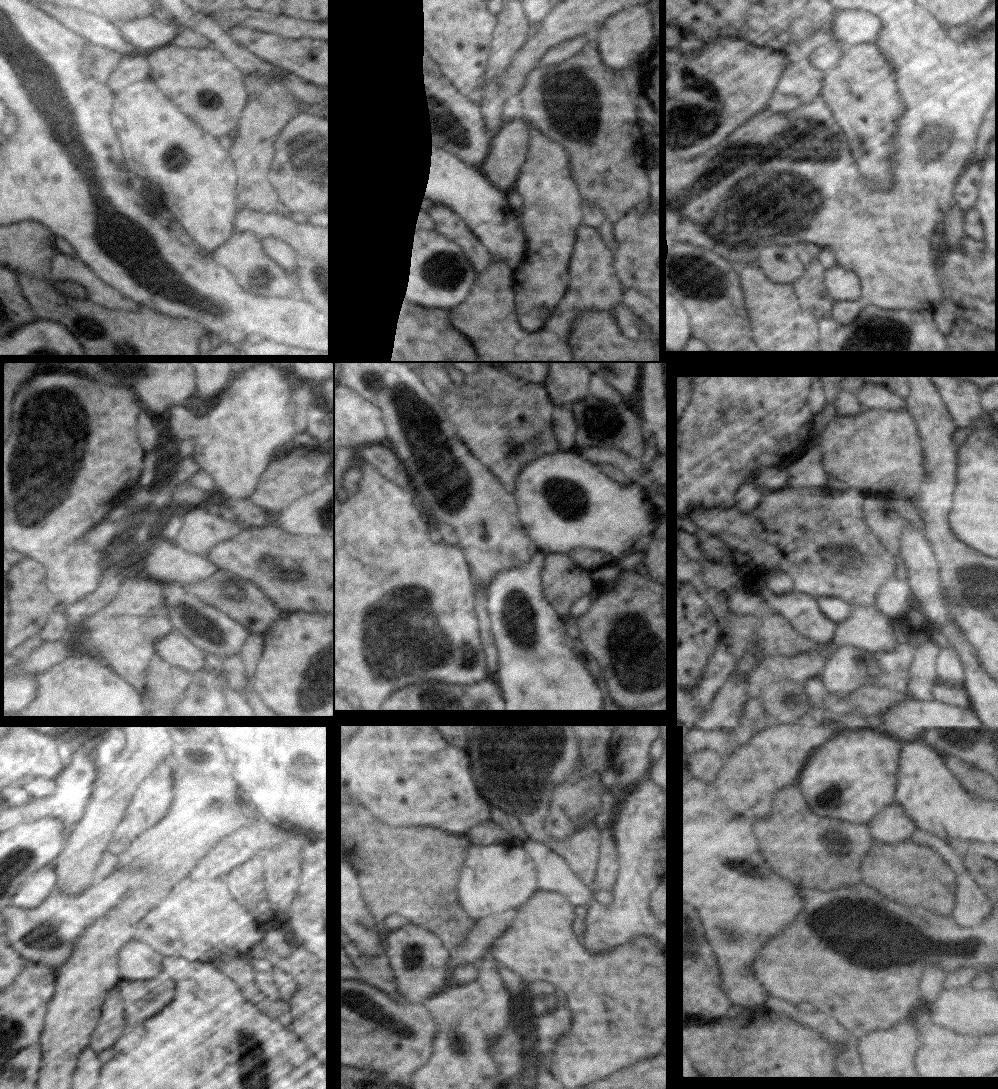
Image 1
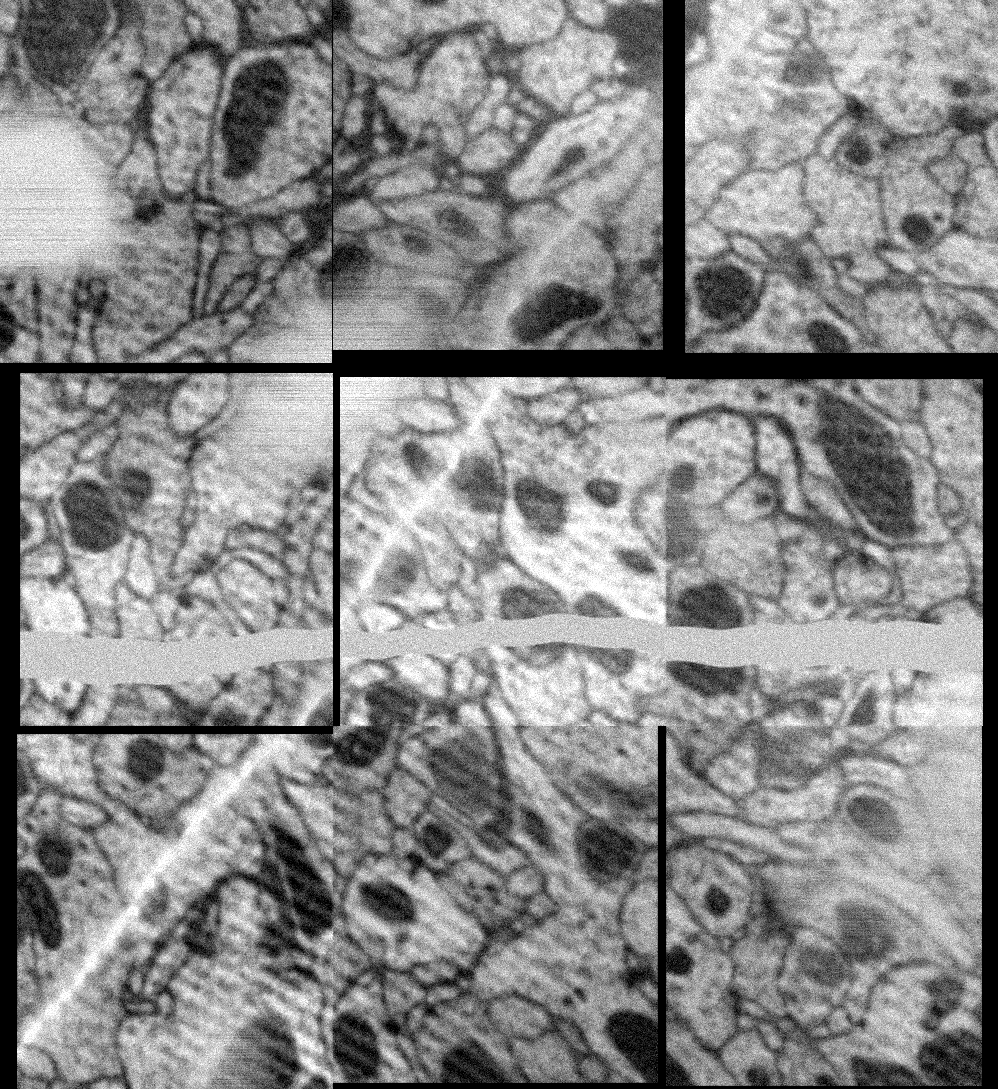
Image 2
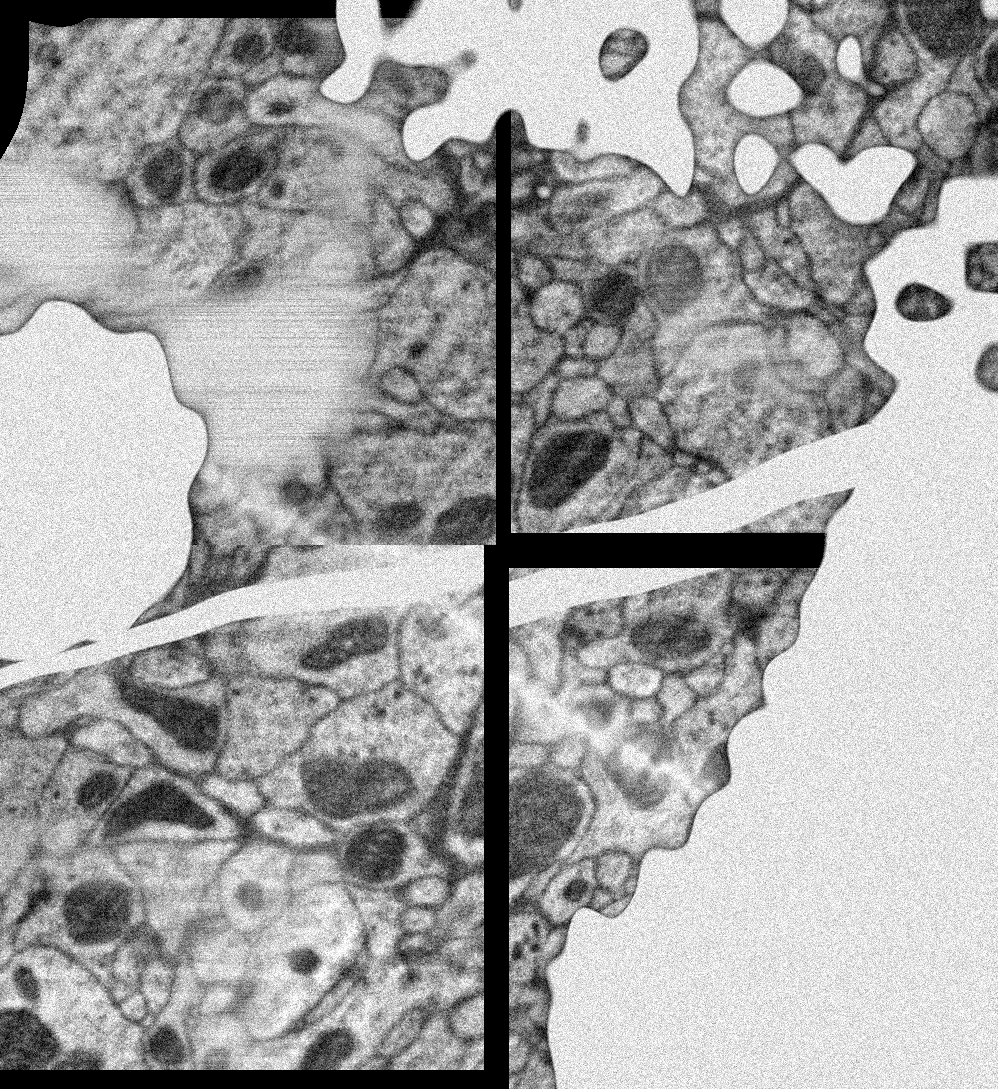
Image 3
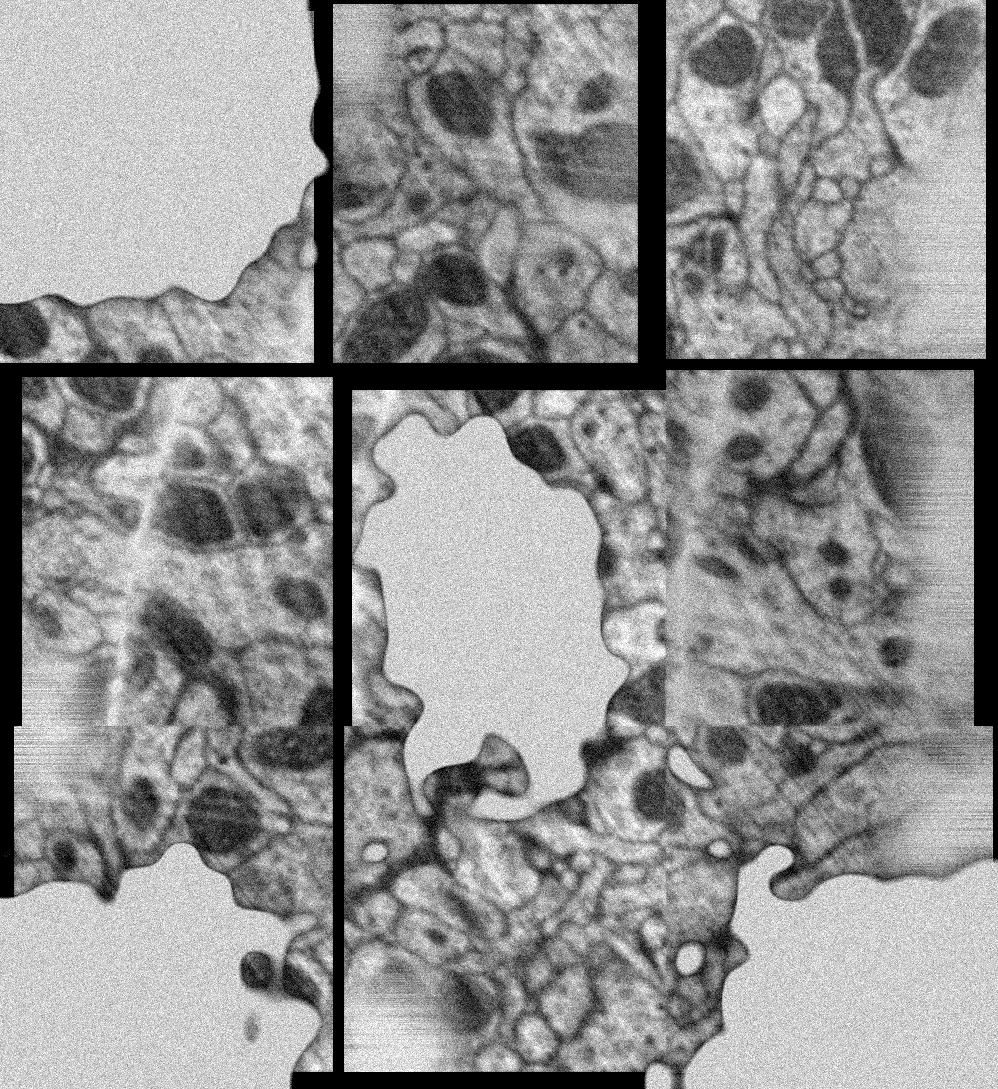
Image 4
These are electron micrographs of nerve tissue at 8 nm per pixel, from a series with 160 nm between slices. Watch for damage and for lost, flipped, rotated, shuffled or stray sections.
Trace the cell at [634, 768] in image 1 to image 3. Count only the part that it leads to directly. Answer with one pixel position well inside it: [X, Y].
[855, 20]

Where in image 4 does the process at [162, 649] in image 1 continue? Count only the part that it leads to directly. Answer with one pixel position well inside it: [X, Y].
[499, 1067]

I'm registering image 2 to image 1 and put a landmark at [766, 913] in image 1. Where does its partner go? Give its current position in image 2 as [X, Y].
[625, 600]

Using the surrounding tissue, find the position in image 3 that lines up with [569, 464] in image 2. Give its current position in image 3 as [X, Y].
[442, 484]

